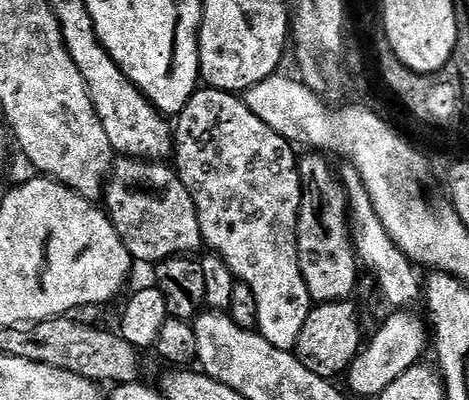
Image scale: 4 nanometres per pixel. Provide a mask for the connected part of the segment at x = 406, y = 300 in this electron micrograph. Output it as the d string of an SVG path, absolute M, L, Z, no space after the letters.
M345 165L339 171L339 178L345 189L347 211L351 216L351 238L360 266L373 274L382 297L393 306L390 308L409 309L405 307L411 306L416 299L418 302L423 295L423 281L417 277L418 268L398 249L395 241L391 241L387 229L383 229L383 221L379 221L379 213L375 213L371 195L367 193L367 187L356 169L352 165Z

